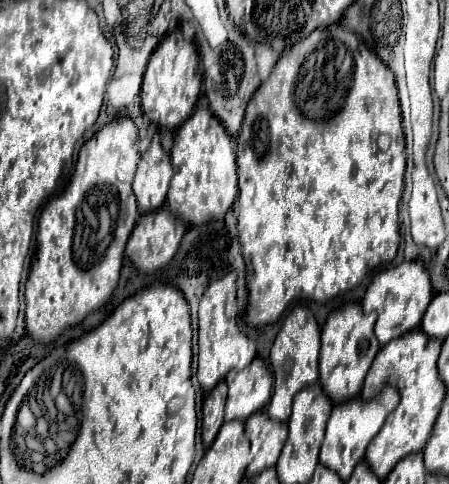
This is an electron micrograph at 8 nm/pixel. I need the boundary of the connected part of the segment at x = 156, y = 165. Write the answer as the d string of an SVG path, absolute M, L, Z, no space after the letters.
M155 132L151 148L141 156L139 168L133 180L133 192L137 196L137 206L141 214L157 210L165 204L171 176L173 176L171 160L163 152L159 134Z

